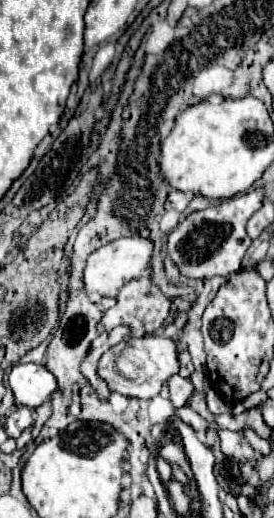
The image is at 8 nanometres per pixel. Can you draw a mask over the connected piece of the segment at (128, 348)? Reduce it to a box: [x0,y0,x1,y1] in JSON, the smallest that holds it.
[98,335,178,399]

